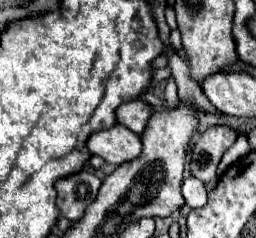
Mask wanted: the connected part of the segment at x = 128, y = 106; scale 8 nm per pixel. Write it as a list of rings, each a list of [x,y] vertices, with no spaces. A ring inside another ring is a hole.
[[[130,100],[130,102],[124,102],[118,106],[116,120],[118,120],[118,124],[130,128],[134,134],[142,134],[150,114],[152,114],[152,106],[148,106],[142,100]]]

